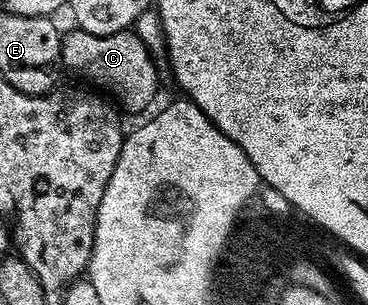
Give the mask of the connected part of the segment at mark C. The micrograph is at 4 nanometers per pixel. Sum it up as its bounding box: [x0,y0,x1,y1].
[61,28,158,114]

